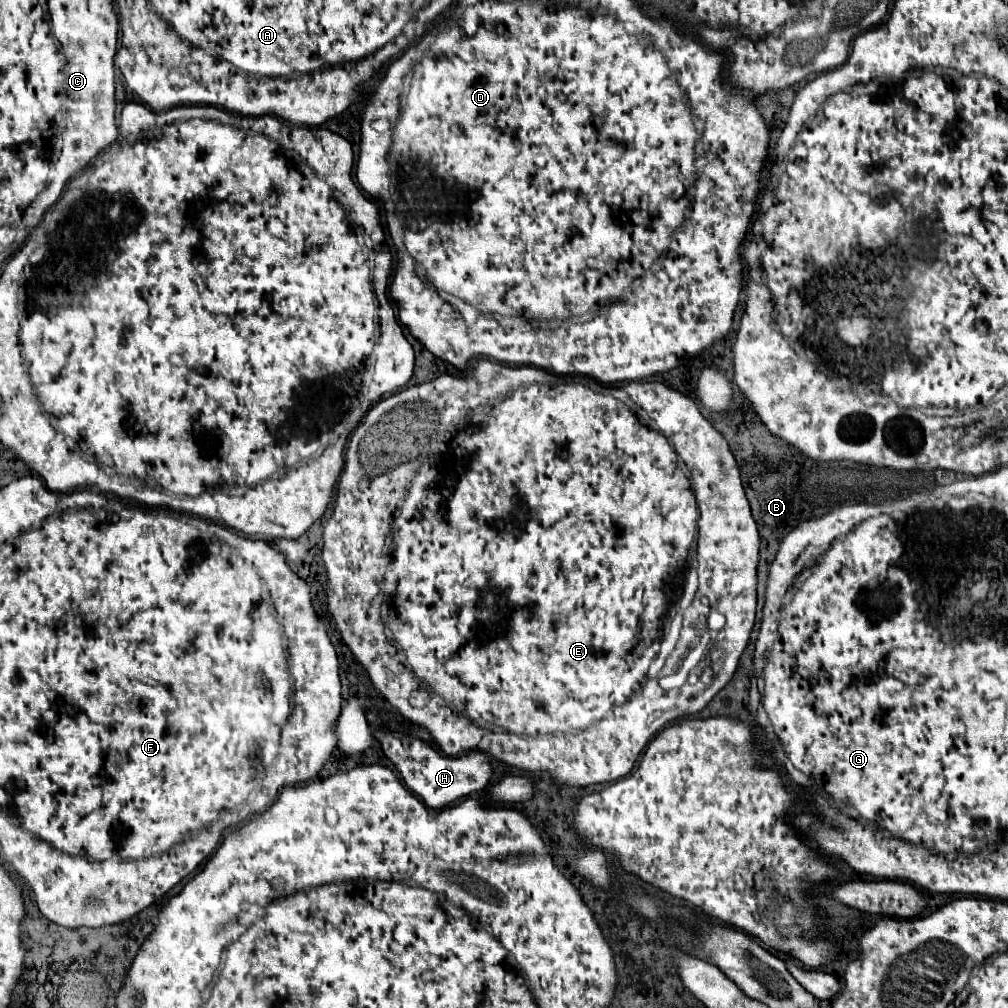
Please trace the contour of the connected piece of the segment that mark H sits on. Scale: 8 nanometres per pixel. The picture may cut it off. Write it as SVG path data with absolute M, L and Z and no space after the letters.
M380 732L376 734L380 740L383 753L390 758L390 762L396 766L396 770L402 774L402 780L406 786L418 794L430 808L444 808L460 798L466 798L474 792L480 792L486 788L490 780L490 764L484 754L466 754L466 756L444 756L424 744L422 740L407 736L402 738L392 732Z

